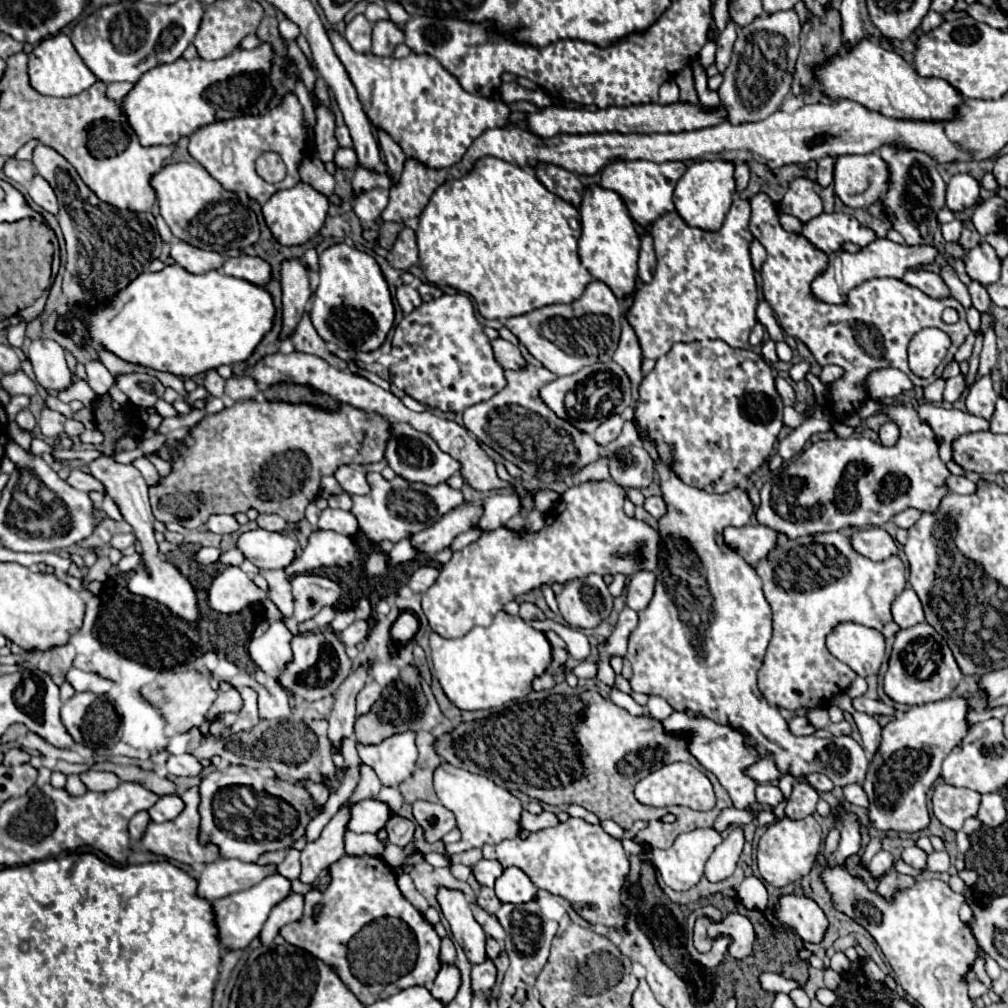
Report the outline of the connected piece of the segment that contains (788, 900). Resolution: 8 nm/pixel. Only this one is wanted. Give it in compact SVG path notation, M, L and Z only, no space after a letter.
M782 896L780 898L780 910L774 912L776 918L782 920L782 928L780 932L788 932L794 930L804 942L820 942L828 920L824 916L824 912L820 910L820 906L806 898L806 896Z

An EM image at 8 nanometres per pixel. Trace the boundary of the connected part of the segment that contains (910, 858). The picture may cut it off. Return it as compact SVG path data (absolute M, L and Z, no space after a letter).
M908 846L902 852L902 860L914 868L924 868L926 866L926 852L920 850L918 846Z

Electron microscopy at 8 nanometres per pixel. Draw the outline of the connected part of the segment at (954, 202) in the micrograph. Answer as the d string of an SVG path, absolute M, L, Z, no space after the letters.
M970 174L952 176L946 192L946 206L952 212L962 212L966 208L976 206L980 194L980 184Z

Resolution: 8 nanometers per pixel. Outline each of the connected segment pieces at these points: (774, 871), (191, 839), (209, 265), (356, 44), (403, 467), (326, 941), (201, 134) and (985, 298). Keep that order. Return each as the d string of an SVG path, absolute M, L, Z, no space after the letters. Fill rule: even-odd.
M806 816L802 820L790 820L780 818L774 824L768 826L768 830L762 834L758 842L758 870L764 882L768 882L774 888L784 888L800 878L804 878L816 860L816 854L822 844L822 830L814 816Z
M194 798L194 800L186 802L186 808L178 814L178 818L174 818L170 822L162 822L162 824L150 822L148 830L144 834L144 840L142 840L142 848L150 850L152 854L158 854L158 856L178 860L182 864L196 864L196 862L198 864L208 864L208 862L214 862L218 858L218 850L216 850L216 846L200 846L198 826L200 826L198 798Z
M172 242L170 256L176 264L180 264L186 272L192 274L206 274L210 270L220 270L224 264L224 258L216 252L196 250L194 246L188 246L186 242Z
M358 14L350 24L346 24L344 38L356 52L370 52L372 48L372 24L364 18L364 14Z
M394 422L394 424L392 424L392 436L390 436L388 442L386 442L386 454L384 454L384 456L386 456L386 460L388 460L388 466L390 466L398 476L406 478L408 482L422 482L422 484L426 484L426 486L436 486L436 484L440 484L440 482L446 482L446 480L448 480L452 474L456 474L458 468L460 468L460 464L458 464L452 456L444 454L444 452L436 446L436 442L432 442L432 438L428 438L428 434L422 434L422 432L414 430L414 428L412 428L410 424L406 424L406 422ZM402 436L414 438L414 440L418 440L418 444L420 444L414 454L406 456L406 460L400 460L400 454L398 454L398 442L400 442Z
M370 854L342 856L328 868L330 884L322 890L308 890L304 894L304 918L280 928L280 936L324 964L328 964L348 990L364 1004L370 1006L376 1000L384 1000L408 986L430 986L440 970L440 938L432 924L402 896L396 886L396 872L382 860ZM322 902L324 908L318 918L312 916L312 908ZM352 914L358 914L358 922L352 924Z
M294 92L284 94L278 106L270 110L268 114L262 114L262 116L246 114L246 116L236 116L230 120L216 120L212 124L200 126L188 138L190 138L188 142L190 156L196 162L200 162L210 172L210 176L224 186L224 190L246 192L258 204L264 204L278 190L296 186L300 182L300 174L298 174L300 162L304 156L310 154L310 148L308 148L310 128L304 124L304 110ZM264 152L280 154L282 162L286 164L286 178L282 182L278 184L248 182L248 180L258 180L256 158L262 156Z
M972 282L968 286L970 290L970 296L972 296L972 306L982 314L982 312L990 312L990 296L986 292L986 288L980 284L980 282Z

